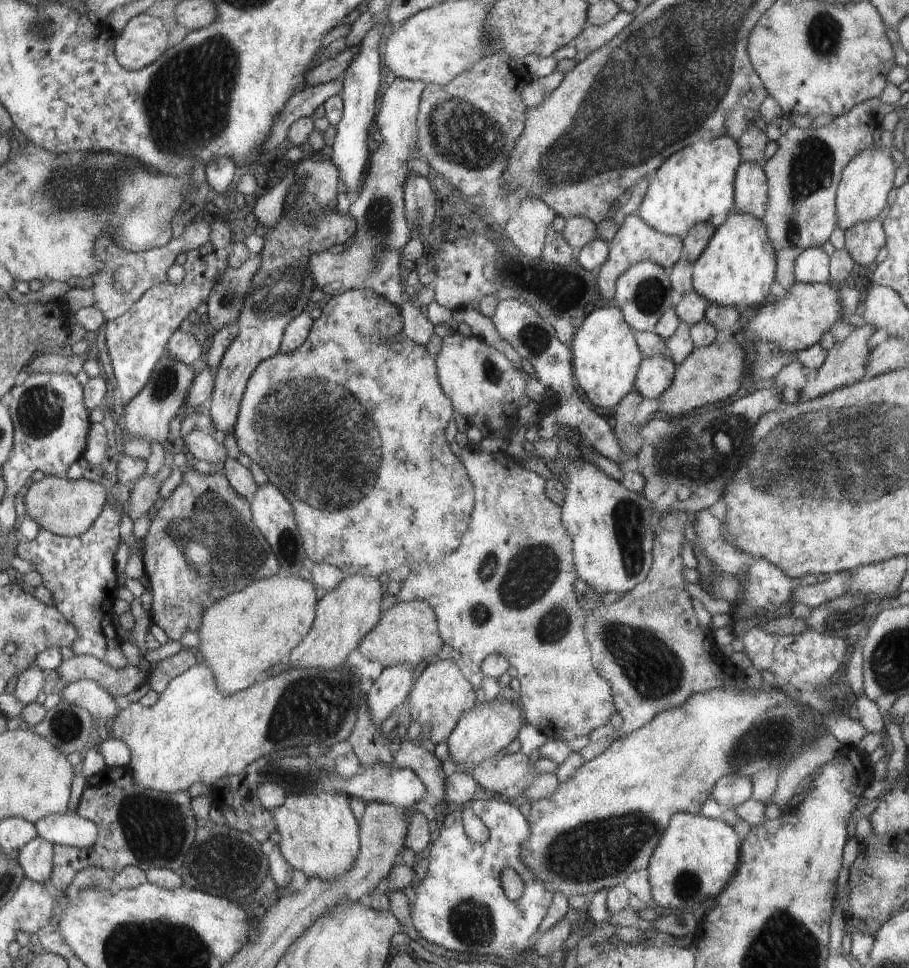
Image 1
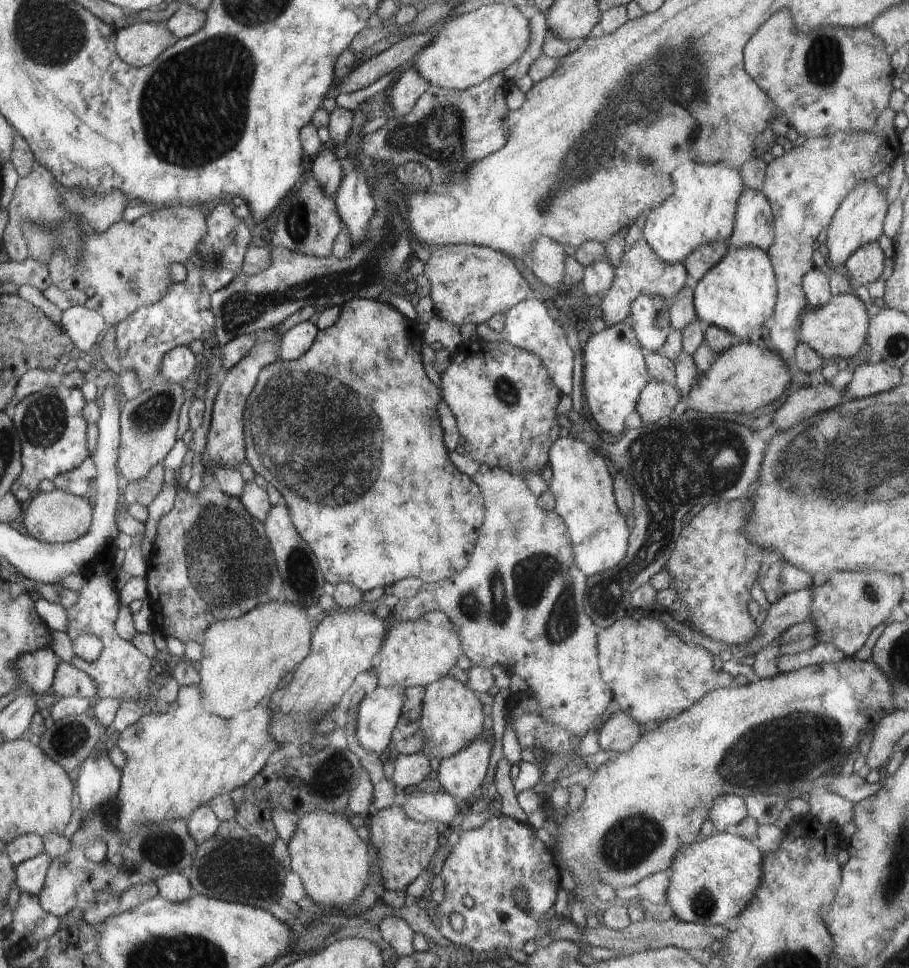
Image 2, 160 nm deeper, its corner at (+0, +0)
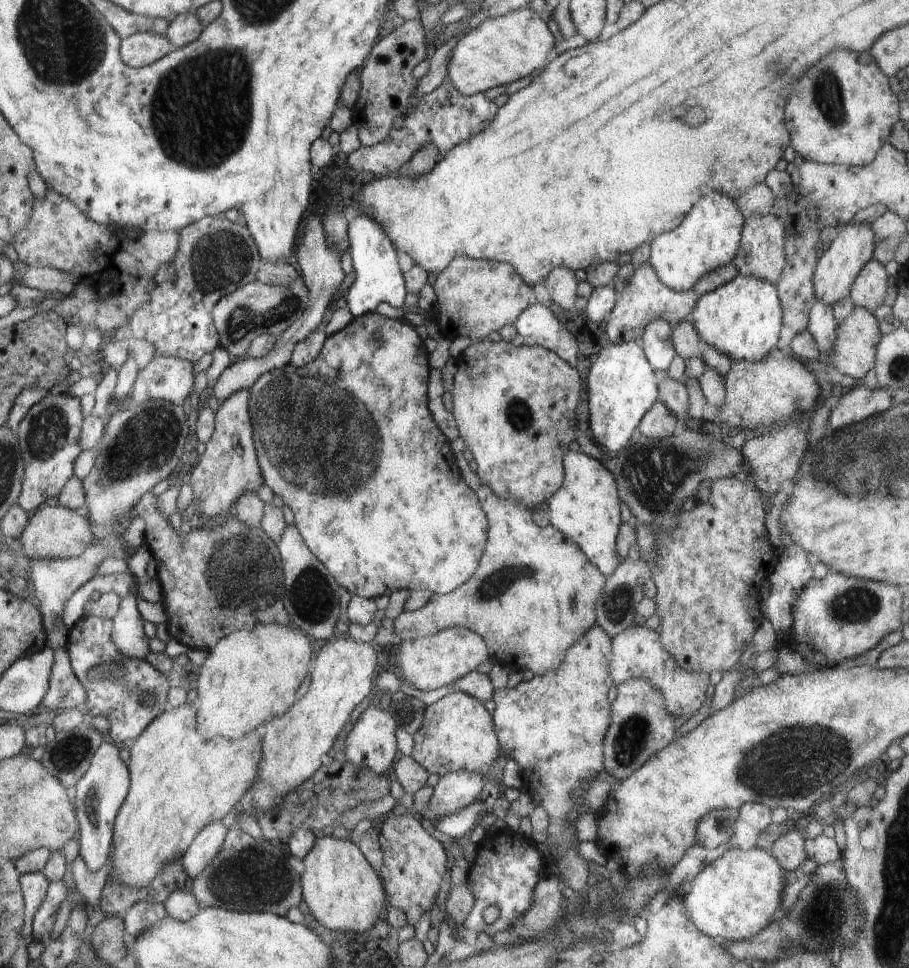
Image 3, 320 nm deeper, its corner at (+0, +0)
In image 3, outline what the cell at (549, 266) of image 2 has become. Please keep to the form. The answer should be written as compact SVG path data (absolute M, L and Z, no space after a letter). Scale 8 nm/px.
M554 268L554 276L548 276L542 283L553 304L564 308L564 310L576 310L575 302L578 296L578 281L574 272L568 268Z

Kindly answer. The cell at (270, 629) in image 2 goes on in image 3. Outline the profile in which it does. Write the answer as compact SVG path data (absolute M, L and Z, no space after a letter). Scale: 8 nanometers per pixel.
M290 624L288 627L286 625L257 625L250 632L231 632L219 641L214 648L211 648L210 652L206 653L204 664L200 666L201 671L197 676L197 695L199 696L196 705L196 711L198 712L198 734L206 741L210 740L210 738L214 738L214 736L222 736L222 738L226 738L226 740L240 739L244 737L244 734L261 730L264 728L264 724L272 721L274 717L285 715L295 702L296 691L302 684L304 677L308 674L308 664L310 664L310 660L312 660L312 648L310 648L310 642L304 638L304 635L304 633L300 634L298 628L294 628L294 624Z

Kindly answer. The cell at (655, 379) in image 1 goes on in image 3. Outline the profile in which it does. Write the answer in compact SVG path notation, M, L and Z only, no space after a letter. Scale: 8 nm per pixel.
M658 400L641 420L640 430L647 439L663 439L676 432L677 418L666 404Z

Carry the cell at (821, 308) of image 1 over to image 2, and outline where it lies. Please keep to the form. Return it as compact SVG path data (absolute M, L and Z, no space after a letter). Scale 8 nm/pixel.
M852 292L832 298L823 306L812 309L807 304L805 316L799 331L800 342L810 345L826 362L826 359L839 361L849 360L860 352L867 344L869 337L870 317L866 313L865 304Z

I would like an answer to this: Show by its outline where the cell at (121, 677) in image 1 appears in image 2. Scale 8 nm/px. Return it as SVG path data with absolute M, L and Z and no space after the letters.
M60 662L50 690L58 696L87 698L94 702L97 698L97 685L84 671L70 663Z

